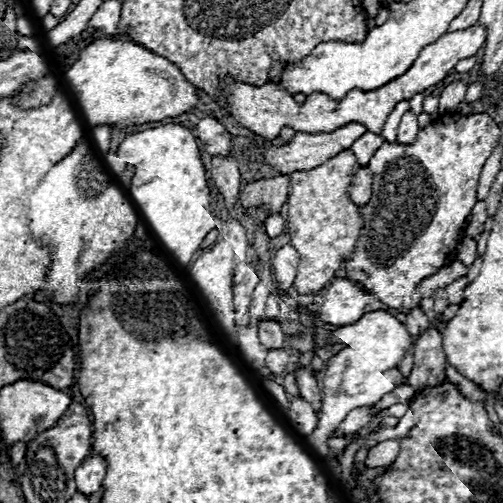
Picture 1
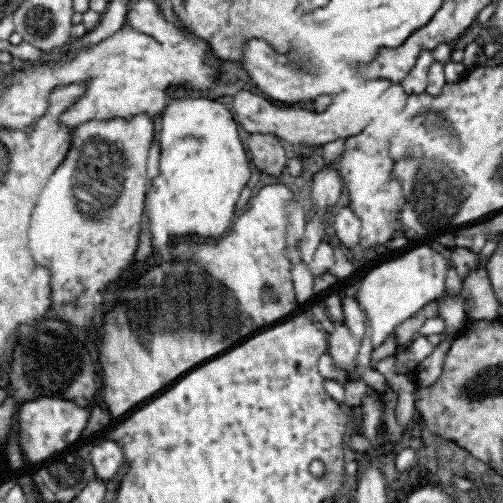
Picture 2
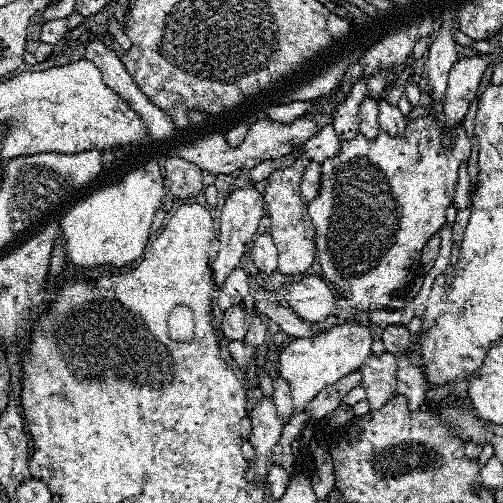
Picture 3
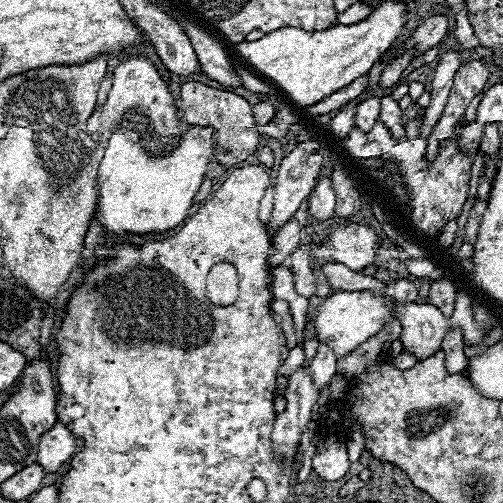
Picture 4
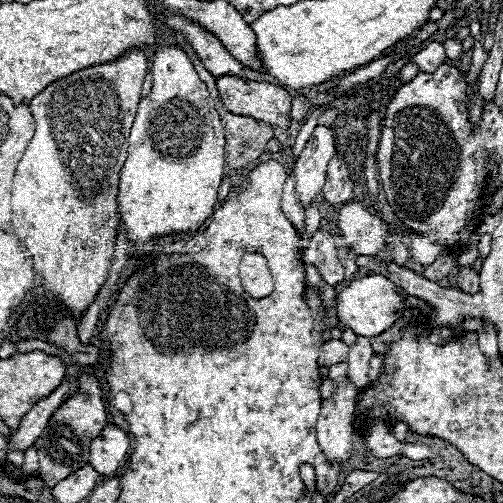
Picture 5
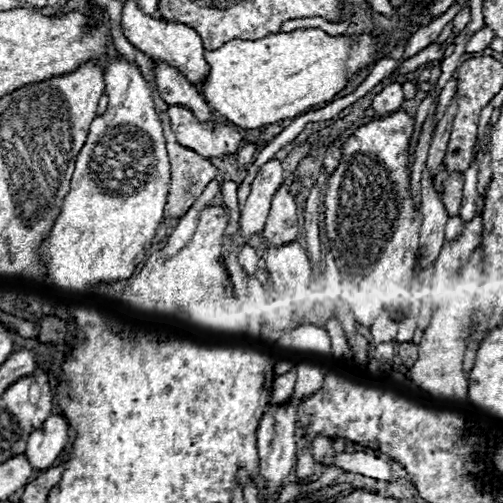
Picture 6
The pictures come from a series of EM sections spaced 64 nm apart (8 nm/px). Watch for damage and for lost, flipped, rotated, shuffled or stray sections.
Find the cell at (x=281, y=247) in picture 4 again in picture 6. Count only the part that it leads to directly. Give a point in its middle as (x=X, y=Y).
(x=249, y=259)

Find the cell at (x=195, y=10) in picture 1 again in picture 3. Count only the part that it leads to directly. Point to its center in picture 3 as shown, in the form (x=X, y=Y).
(x=214, y=29)

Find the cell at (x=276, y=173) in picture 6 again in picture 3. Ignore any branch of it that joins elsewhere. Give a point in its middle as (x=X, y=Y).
(x=240, y=220)

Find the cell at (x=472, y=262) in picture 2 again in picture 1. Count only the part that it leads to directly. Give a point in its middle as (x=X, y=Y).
(x=418, y=323)

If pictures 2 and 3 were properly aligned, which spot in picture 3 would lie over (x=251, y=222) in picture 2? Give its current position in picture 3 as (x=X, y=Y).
(x=165, y=245)

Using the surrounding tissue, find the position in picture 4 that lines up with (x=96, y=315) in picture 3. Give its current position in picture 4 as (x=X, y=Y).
(x=134, y=272)

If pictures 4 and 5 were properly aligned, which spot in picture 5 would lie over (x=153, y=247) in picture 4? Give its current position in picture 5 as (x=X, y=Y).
(x=184, y=241)

